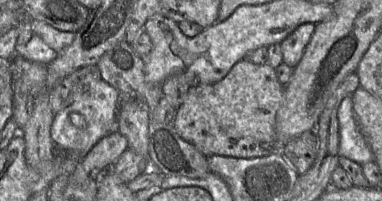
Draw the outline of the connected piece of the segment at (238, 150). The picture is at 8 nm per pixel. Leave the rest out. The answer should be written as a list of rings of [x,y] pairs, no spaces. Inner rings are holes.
[[[245,58],[237,62],[222,80],[191,86],[176,110],[172,125],[181,138],[207,157],[268,156],[281,148],[275,121],[284,96],[285,87],[272,66],[257,65]]]

